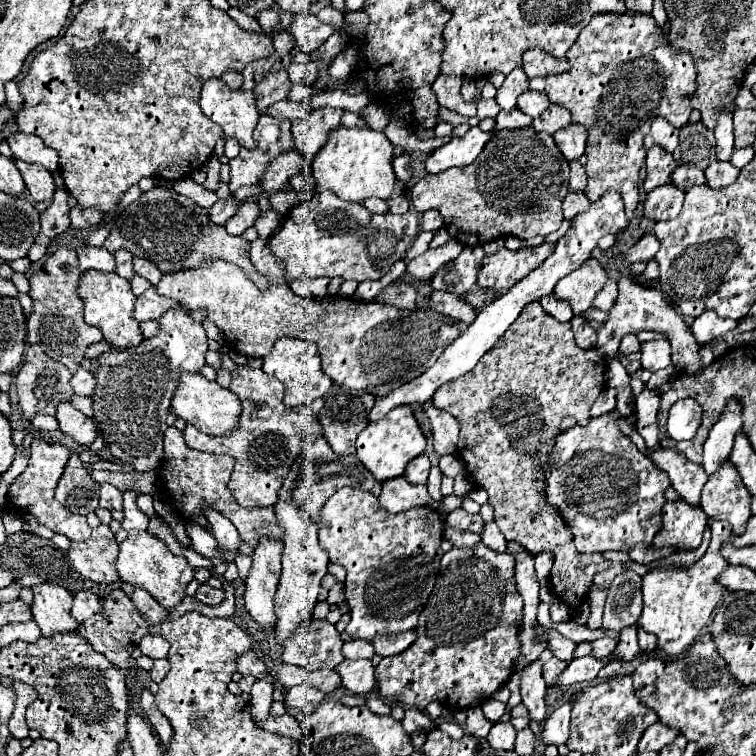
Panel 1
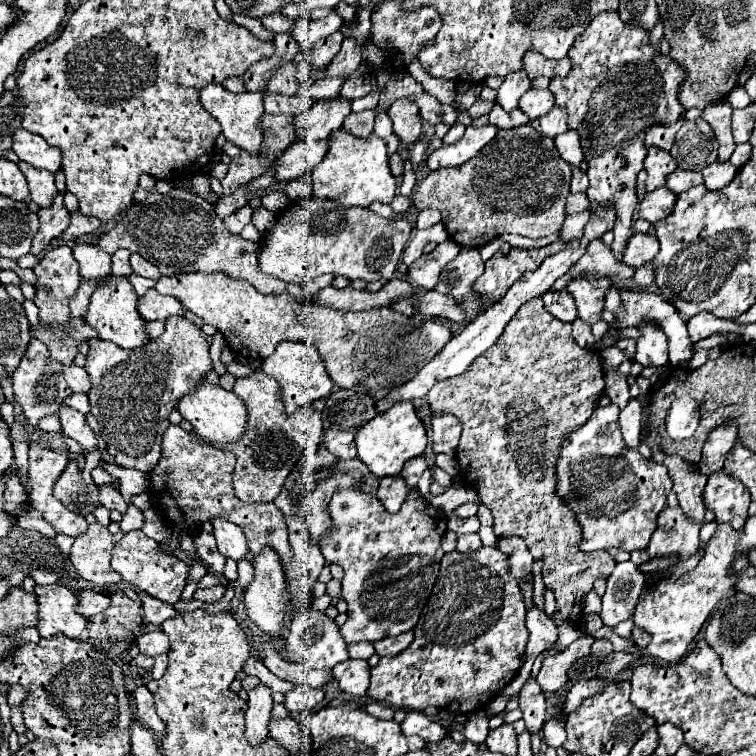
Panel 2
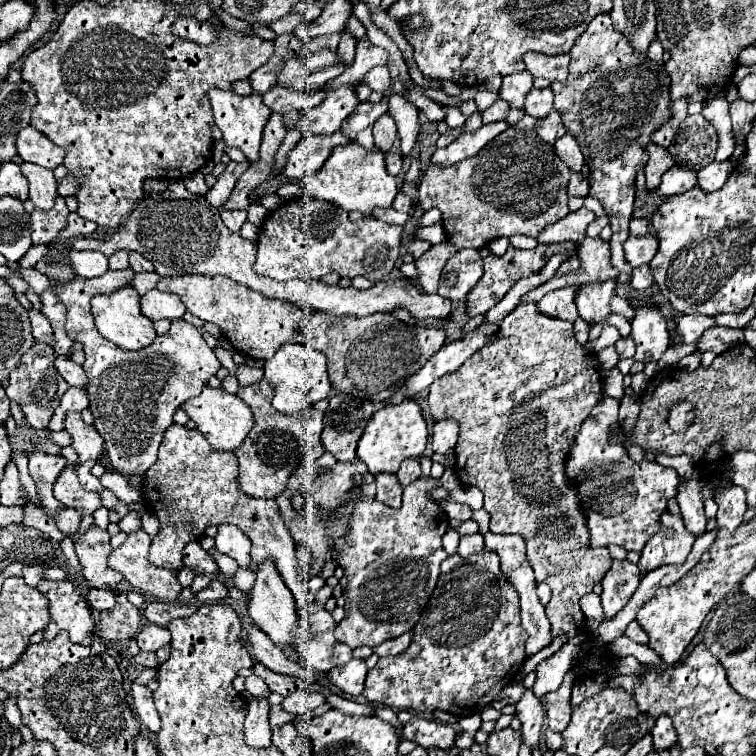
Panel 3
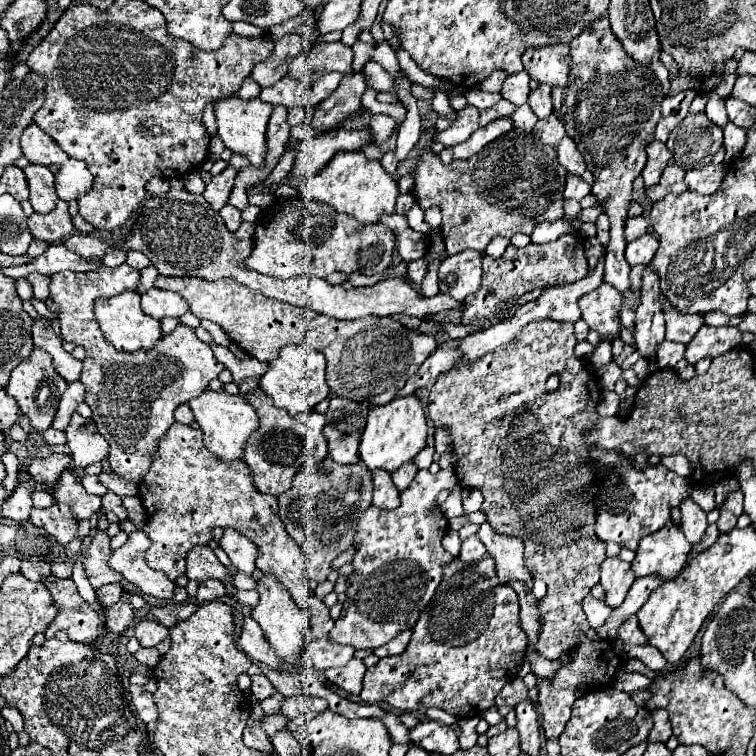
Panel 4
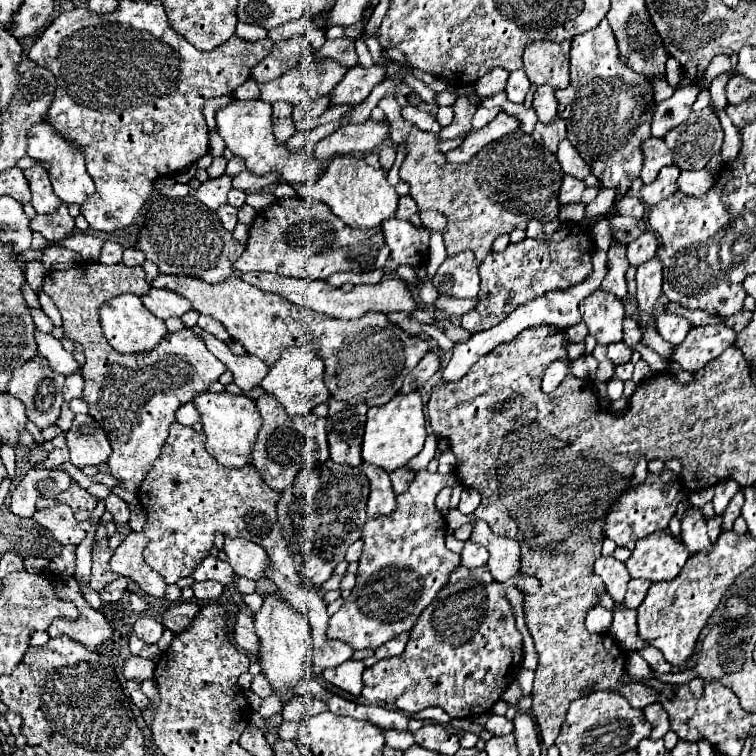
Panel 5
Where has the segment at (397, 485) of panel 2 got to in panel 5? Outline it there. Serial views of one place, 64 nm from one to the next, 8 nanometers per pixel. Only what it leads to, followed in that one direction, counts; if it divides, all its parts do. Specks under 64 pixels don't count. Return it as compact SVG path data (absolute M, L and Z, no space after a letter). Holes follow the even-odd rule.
M362 466L362 472L366 474L370 482L370 496L368 496L368 518L372 516L386 516L396 510L396 498L390 486L390 476L386 470L380 470L376 466Z

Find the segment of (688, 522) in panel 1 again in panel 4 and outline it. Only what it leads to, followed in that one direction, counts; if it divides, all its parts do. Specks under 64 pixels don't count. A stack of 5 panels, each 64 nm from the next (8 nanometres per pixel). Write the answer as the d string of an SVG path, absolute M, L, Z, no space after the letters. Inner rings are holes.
M670 520L662 530L640 540L636 558L630 566L636 576L656 574L662 580L672 580L686 566L690 550L690 542L684 538L682 530Z

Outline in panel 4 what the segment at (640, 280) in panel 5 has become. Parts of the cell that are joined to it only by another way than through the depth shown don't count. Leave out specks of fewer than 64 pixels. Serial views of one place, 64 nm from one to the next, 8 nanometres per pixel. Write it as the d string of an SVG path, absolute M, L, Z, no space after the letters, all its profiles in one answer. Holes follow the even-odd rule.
M644 266L642 288L640 288L640 306L636 308L636 350L642 358L656 354L658 342L664 340L664 314L658 302L660 296L660 278L652 266Z

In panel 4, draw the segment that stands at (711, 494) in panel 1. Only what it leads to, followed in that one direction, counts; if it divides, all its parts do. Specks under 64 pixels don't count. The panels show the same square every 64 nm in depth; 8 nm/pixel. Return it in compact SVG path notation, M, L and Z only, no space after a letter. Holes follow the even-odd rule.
M740 490L728 494L724 506L720 508L720 518L718 518L720 532L728 532L736 526L736 520L742 514L742 502L744 502L744 494Z

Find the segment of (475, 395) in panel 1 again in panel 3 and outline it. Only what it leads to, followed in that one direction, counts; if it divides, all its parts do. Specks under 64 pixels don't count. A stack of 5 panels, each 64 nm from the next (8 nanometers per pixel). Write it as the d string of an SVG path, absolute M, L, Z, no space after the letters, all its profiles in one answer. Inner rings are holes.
M523 303L518 306L518 308L508 314L510 320L506 322L506 318L504 318L504 322L500 324L500 338L494 340L492 352L490 352L490 346L488 348L484 346L484 350L478 350L472 358L468 358L468 362L464 362L464 366L460 366L460 370L456 370L456 372L452 372L452 374L432 382L430 394L428 394L428 406L430 406L430 414L432 414L434 420L448 420L448 418L452 418L452 420L458 422L460 438L458 438L458 444L454 448L454 452L456 452L456 466L454 466L454 470L456 470L458 480L464 486L476 486L476 488L482 490L482 494L484 494L484 510L492 516L492 520L490 520L490 530L492 532L496 532L496 534L518 534L518 536L522 536L526 540L526 548L528 548L526 556L528 556L528 562L530 562L536 578L546 582L552 588L552 598L546 604L546 614L548 614L548 620L550 620L550 626L552 626L552 638L556 638L558 634L564 634L568 640L572 640L572 638L584 634L584 628L586 628L586 618L584 618L584 612L580 610L580 598L584 594L592 592L592 586L602 580L602 576L606 574L606 570L610 568L610 562L612 562L612 558L608 554L608 548L588 546L588 524L586 524L584 512L580 510L578 486L572 486L572 482L568 482L568 476L564 474L568 450L572 450L570 446L576 440L576 434L578 434L582 422L590 416L592 408L600 402L602 386L600 386L600 372L596 370L596 360L594 360L592 354L586 354L582 350L582 346L576 342L574 330L572 330L572 322L548 318L548 316L540 314L536 309L536 303ZM522 382L524 382L526 390L530 390L532 394L540 394L540 390L548 390L548 408L546 410L540 410L540 406L536 406L532 398L520 398L522 396Z

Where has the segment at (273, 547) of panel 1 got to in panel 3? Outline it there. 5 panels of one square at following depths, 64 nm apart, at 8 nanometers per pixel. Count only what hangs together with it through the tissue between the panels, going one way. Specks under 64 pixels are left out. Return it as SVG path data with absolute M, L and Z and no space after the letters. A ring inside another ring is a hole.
M264 562L262 566L258 566L256 570L256 582L254 588L250 592L250 600L248 600L248 614L254 620L254 624L268 634L268 638L280 646L282 650L286 646L292 646L292 630L296 628L296 622L300 618L296 618L296 606L294 606L294 598L292 592L286 588L286 584L282 582L280 574L276 572L272 562Z

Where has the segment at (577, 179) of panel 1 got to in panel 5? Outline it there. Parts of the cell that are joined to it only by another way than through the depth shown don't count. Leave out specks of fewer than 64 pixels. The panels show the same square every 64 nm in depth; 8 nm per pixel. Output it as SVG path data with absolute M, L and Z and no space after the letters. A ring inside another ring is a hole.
M564 176L564 182L562 182L562 188L560 188L560 204L582 204L580 196L582 196L582 190L586 188L586 184L582 180L576 180L572 176Z

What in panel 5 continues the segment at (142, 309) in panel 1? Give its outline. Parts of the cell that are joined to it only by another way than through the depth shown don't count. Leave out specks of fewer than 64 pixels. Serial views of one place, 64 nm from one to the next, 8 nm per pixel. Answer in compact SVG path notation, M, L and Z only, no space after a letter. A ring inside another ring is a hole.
M150 288L142 296L142 302L152 314L156 314L162 320L170 316L184 316L188 310L192 310L192 302L188 302L184 296L158 288Z

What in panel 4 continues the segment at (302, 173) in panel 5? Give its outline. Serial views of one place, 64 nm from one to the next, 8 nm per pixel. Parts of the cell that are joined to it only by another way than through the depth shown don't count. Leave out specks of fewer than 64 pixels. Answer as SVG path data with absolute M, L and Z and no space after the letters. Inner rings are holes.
M228 96L214 106L214 114L216 114L216 124L218 124L218 136L222 138L226 148L230 148L236 154L246 156L252 166L264 168L266 150L268 150L266 130L268 130L268 118L272 114L272 106L268 106L260 98L242 100L236 96Z

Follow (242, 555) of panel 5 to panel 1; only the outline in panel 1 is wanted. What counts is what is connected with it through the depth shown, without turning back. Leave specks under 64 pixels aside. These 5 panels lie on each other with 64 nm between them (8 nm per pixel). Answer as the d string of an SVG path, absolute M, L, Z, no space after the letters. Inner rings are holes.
M202 508L202 514L208 518L208 522L212 526L212 534L218 540L218 546L222 550L236 550L236 552L240 552L242 538L238 534L236 526L228 518L224 518L220 512L212 510L212 508Z

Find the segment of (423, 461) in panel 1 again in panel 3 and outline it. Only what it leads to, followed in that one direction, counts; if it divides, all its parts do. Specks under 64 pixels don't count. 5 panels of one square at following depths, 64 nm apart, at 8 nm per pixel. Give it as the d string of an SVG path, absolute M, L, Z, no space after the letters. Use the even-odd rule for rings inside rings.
M404 460L400 470L396 472L396 478L400 482L400 486L408 486L410 482L414 482L420 476L420 462L414 460Z

